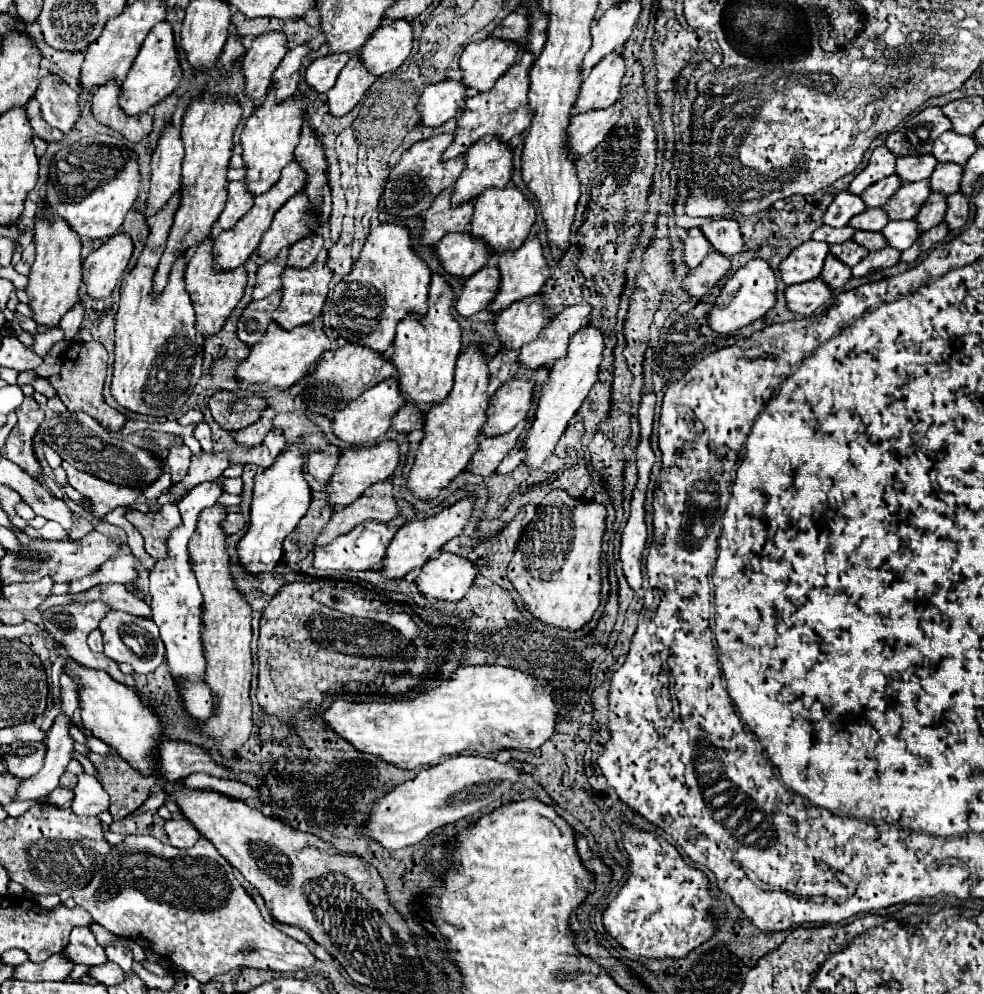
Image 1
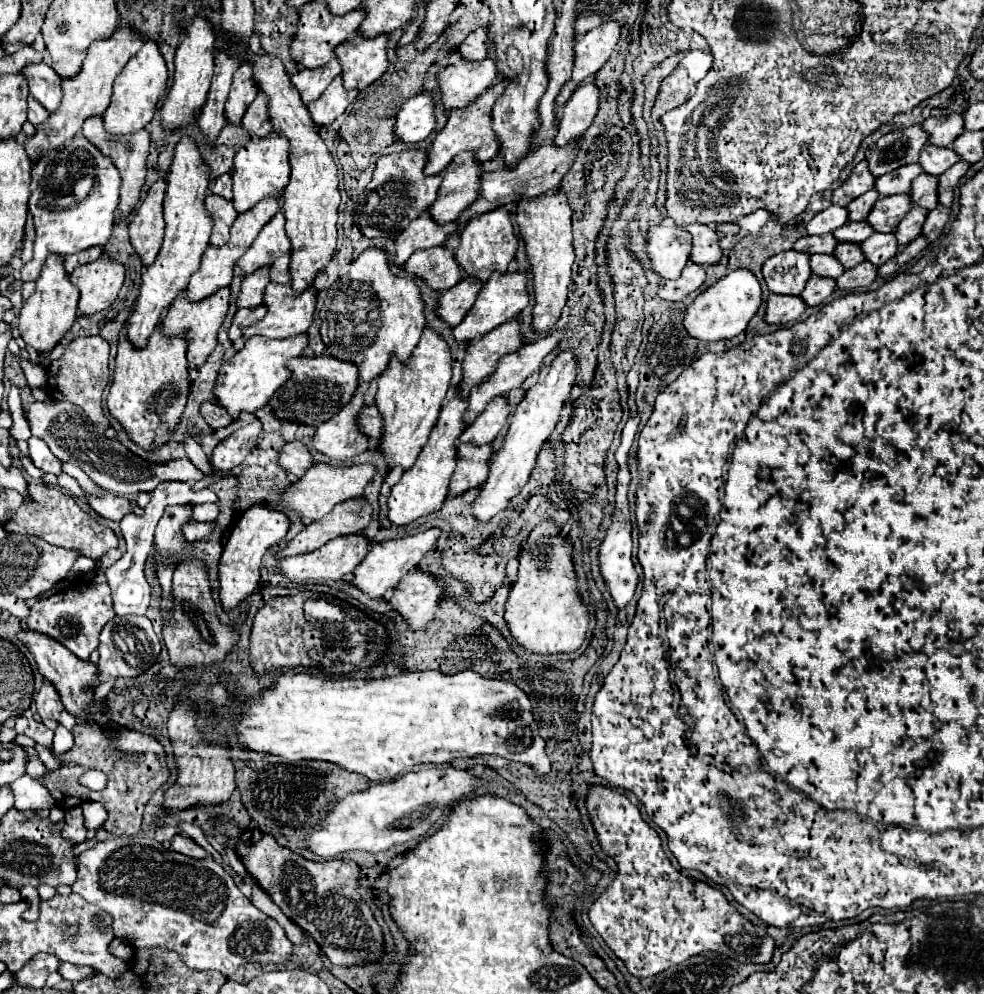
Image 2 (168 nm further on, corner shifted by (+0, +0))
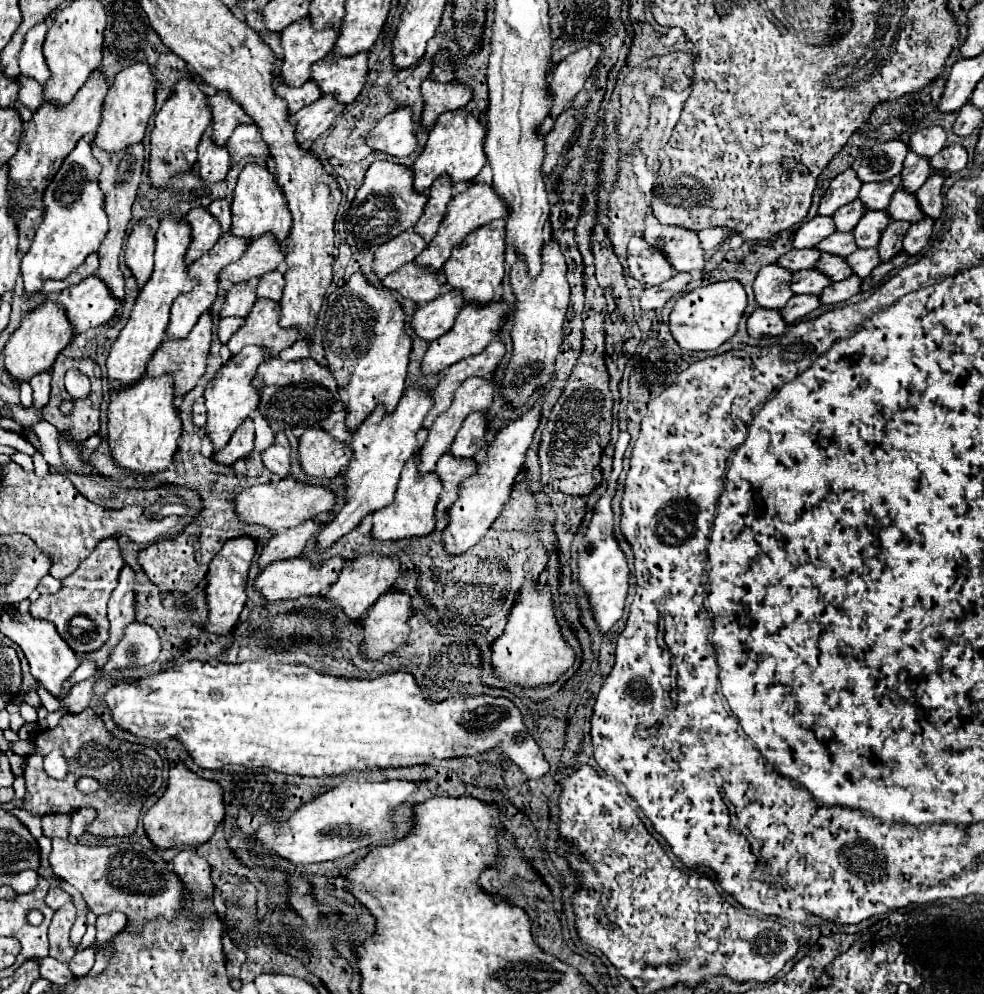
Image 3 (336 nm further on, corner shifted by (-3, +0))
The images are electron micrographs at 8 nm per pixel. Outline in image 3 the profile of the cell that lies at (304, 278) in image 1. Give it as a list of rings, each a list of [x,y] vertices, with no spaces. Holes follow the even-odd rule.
[[[261,298],[255,302],[253,310],[245,318],[245,324],[231,336],[227,342],[231,354],[241,352],[247,344],[259,344],[269,350],[275,358],[281,350],[295,344],[299,332],[297,328],[281,328],[279,326],[279,302]]]

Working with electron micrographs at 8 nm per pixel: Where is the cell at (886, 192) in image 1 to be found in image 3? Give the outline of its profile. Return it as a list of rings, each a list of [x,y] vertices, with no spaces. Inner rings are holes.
[[[855,200],[851,204],[845,204],[843,208],[839,208],[835,214],[833,214],[833,220],[835,220],[835,226],[837,230],[841,232],[851,232],[857,222],[861,220],[861,216],[865,214],[865,206],[861,200]]]

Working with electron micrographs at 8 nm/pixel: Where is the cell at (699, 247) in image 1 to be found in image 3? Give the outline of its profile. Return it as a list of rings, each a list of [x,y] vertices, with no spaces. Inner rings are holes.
[[[633,236],[627,246],[629,254],[629,272],[633,278],[641,280],[647,286],[657,286],[665,280],[671,280],[677,270],[669,262],[667,254],[651,244],[643,236]]]

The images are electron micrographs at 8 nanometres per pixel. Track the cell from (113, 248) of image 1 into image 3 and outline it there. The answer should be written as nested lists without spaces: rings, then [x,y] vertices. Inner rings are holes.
[[[87,276],[79,284],[67,286],[57,302],[65,308],[75,332],[85,332],[111,320],[121,304],[99,276]]]

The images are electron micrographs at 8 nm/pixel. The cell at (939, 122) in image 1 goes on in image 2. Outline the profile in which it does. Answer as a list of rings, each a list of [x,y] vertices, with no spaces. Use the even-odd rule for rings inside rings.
[[[920,124],[884,134],[866,152],[868,170],[872,172],[872,176],[878,178],[882,174],[894,172],[900,166],[914,164],[926,140],[928,140],[928,134],[924,134]]]

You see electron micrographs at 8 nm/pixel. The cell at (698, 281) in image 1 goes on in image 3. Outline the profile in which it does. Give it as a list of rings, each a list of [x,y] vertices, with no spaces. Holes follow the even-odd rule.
[[[679,272],[675,274],[671,280],[659,284],[659,286],[651,286],[645,288],[641,292],[641,308],[643,310],[661,310],[673,296],[681,294],[683,288],[691,282],[691,274],[687,272]]]

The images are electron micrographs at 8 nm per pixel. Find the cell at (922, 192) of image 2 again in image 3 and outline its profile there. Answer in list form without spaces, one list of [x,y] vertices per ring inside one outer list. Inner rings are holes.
[[[899,188],[895,196],[891,198],[891,204],[887,206],[887,212],[893,220],[907,220],[907,222],[919,222],[925,218],[923,210],[919,208],[919,200],[915,192],[909,192],[907,188]]]

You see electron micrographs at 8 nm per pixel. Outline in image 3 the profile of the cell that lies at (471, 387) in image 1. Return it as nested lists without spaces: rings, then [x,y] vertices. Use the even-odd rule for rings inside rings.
[[[413,454],[405,466],[403,466],[403,476],[399,482],[399,488],[395,492],[395,500],[377,510],[373,514],[373,534],[379,540],[397,540],[397,538],[409,538],[409,536],[425,536],[435,530],[435,506],[439,500],[439,494],[443,490],[441,478],[435,472],[421,474],[419,472],[419,454]]]

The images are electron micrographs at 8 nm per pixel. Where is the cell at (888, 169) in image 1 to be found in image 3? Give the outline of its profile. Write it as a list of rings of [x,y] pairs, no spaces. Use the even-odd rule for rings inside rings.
[[[847,168],[845,172],[841,172],[839,176],[835,176],[827,188],[827,192],[821,196],[821,204],[819,204],[819,214],[823,216],[831,216],[837,208],[849,204],[851,200],[855,200],[859,196],[863,182],[857,178],[853,168]]]

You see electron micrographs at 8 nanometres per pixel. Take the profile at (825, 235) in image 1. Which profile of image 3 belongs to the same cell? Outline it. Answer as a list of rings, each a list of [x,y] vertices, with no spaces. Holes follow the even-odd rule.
[[[803,248],[803,250],[789,250],[787,254],[783,254],[777,264],[783,264],[785,268],[793,268],[791,272],[803,270],[803,268],[813,268],[813,264],[817,264],[821,252],[817,248]]]

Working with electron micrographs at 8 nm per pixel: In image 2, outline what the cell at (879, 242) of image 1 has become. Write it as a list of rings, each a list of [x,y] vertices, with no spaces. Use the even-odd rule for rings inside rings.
[[[836,244],[834,256],[840,260],[840,264],[844,264],[846,270],[850,270],[856,264],[864,262],[864,254],[862,254],[858,244]]]

